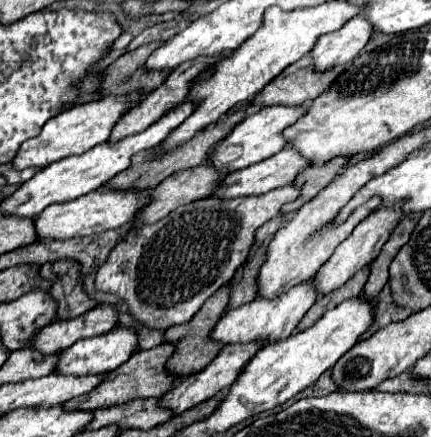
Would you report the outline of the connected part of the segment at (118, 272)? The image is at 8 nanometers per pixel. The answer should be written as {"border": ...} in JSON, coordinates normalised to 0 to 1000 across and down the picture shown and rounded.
{"border":[[[657,426],[606,449],[568,449],[545,458],[466,453],[443,467],[415,471],[378,503],[332,517],[323,531],[304,531],[295,545],[285,545],[258,572],[248,600],[225,618],[220,664],[271,673],[299,700],[299,719],[350,755],[387,755],[392,746],[429,741],[462,714],[462,705],[490,673],[499,673],[513,654],[527,650],[527,641],[536,641],[545,613],[564,604],[582,568],[582,549],[592,549],[592,526],[643,494],[652,471],[680,462],[689,449],[694,435],[684,426]]]}

